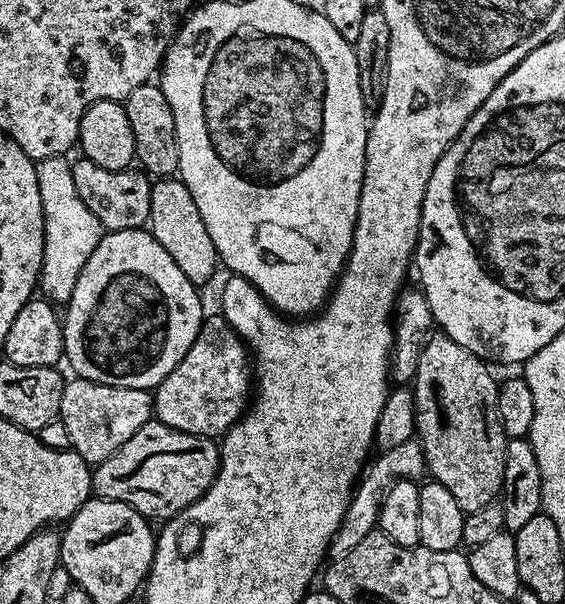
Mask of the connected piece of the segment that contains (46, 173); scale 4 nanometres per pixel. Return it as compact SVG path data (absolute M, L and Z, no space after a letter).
M62 156L44 158L36 166L44 216L44 256L40 290L54 304L69 303L76 288L76 280L80 280L80 272L84 264L88 264L88 256L92 256L104 233L100 220L96 220L96 216L88 212L88 204L80 200L76 184L72 184L72 165L69 161L65 162L66 160Z

